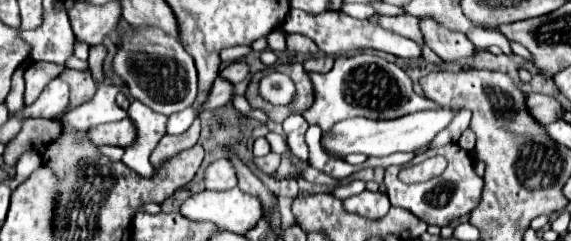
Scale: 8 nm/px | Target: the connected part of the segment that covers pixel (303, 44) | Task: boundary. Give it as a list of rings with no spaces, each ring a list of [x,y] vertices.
[[[290,34],[286,36],[286,44],[288,44],[288,52],[296,52],[296,54],[318,54],[318,46],[314,44],[314,40],[300,36],[300,34]]]

